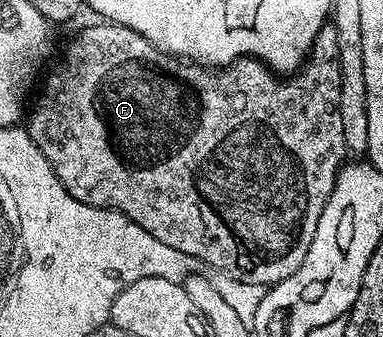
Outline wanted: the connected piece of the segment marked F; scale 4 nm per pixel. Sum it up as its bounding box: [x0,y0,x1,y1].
[27,22,347,286]

